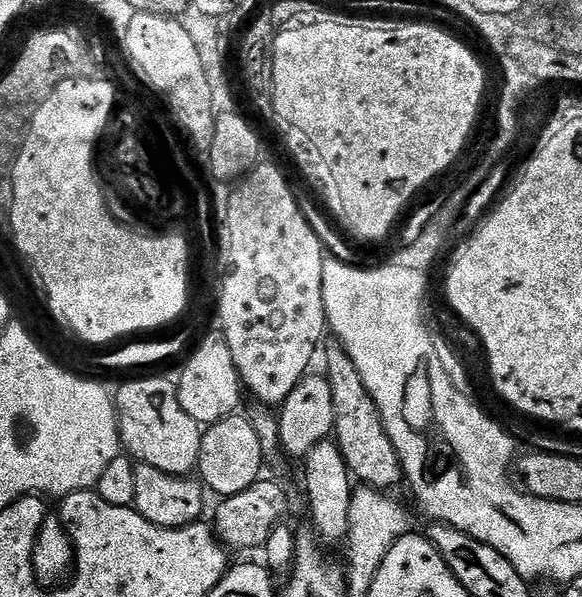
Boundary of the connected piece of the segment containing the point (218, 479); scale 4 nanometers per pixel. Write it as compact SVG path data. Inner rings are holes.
M246 416L226 417L216 425L208 425L203 429L197 473L212 494L219 493L220 498L237 495L260 480L262 473L259 472L264 472L264 469L261 439L257 439L257 431L253 431Z

